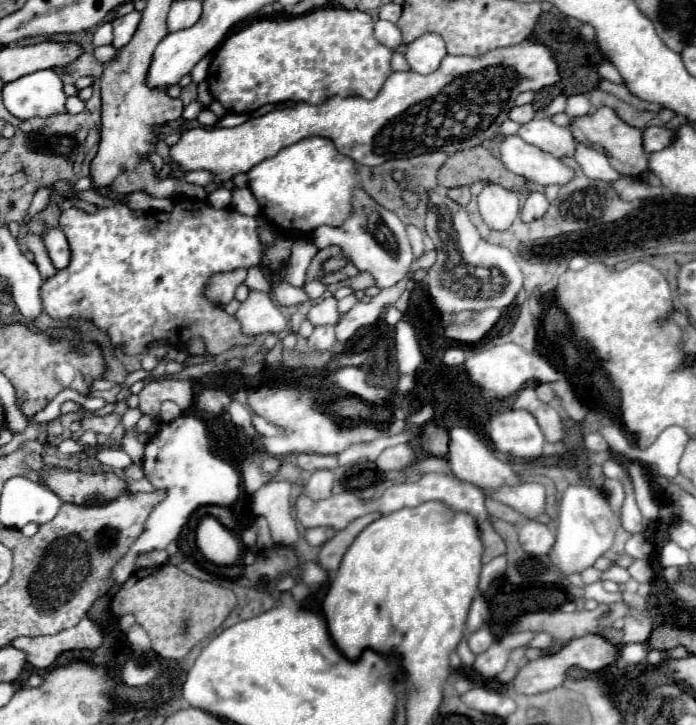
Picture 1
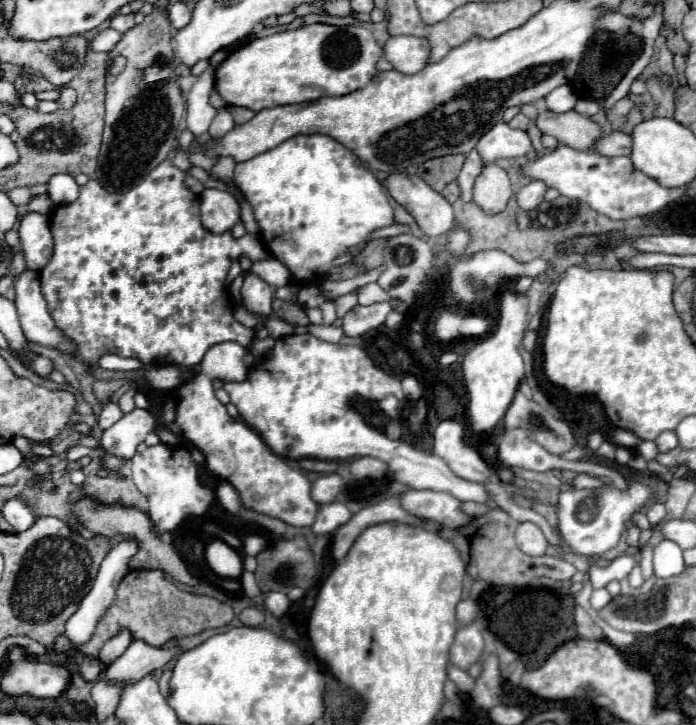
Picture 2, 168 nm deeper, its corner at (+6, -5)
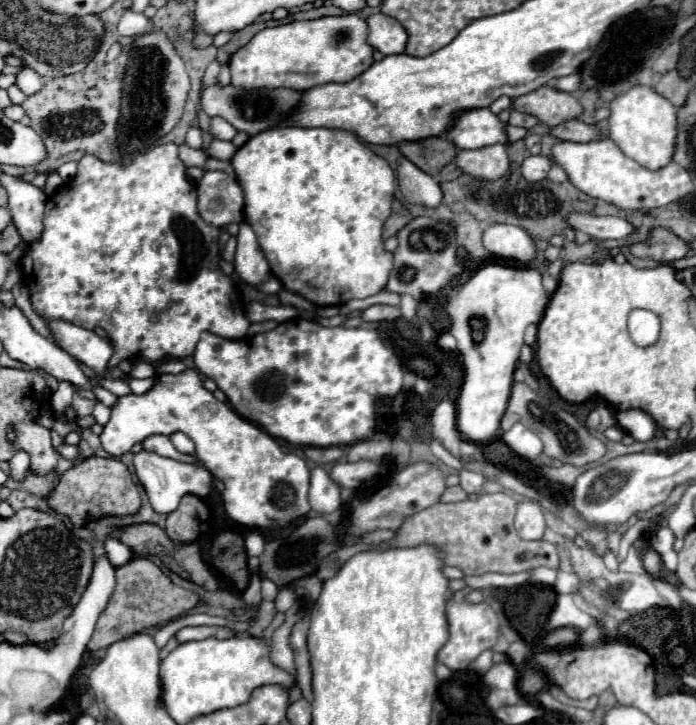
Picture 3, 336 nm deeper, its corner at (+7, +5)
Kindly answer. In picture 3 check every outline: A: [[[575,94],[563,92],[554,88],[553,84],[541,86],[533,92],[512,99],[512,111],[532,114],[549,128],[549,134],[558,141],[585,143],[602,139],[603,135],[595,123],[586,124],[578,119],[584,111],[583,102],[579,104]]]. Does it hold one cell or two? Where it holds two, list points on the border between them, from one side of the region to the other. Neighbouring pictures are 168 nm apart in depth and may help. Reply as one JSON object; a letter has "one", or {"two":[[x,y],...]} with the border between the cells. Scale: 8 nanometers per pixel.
{"A":{"two":[[577,119],[566,119],[549,129]]}}

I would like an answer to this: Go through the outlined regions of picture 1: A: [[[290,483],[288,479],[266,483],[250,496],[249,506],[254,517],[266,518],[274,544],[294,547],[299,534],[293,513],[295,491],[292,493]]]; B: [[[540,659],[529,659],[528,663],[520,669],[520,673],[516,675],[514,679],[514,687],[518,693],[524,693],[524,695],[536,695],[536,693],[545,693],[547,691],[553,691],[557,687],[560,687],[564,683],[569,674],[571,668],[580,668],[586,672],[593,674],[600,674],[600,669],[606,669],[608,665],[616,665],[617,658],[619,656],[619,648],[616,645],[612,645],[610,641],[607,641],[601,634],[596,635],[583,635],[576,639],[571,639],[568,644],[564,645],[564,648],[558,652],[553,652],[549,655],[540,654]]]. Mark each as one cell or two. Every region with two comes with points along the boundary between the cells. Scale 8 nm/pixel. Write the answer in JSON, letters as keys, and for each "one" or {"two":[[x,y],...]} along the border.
{"A":"one","B":"one"}

